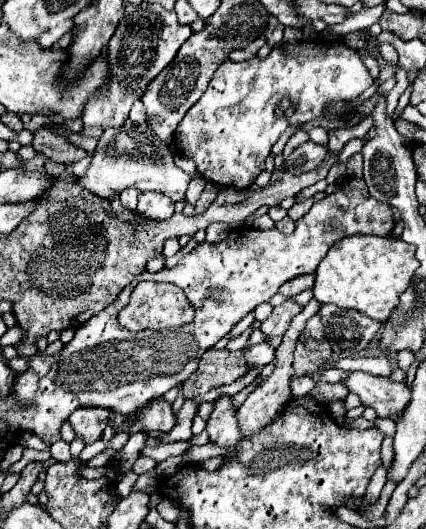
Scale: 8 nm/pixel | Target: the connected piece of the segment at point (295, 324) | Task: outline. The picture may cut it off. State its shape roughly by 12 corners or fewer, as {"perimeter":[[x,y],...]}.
{"perimeter":[[321,304],[291,320],[273,374],[239,406],[241,430],[255,434],[291,396],[295,342]]}

